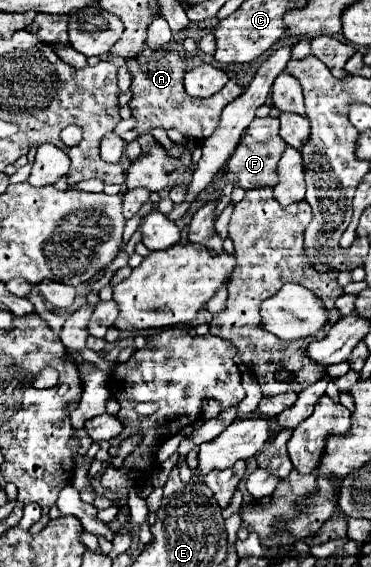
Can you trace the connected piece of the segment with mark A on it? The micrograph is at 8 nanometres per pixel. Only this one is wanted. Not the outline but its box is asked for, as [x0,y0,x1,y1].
[127,48,245,140]

